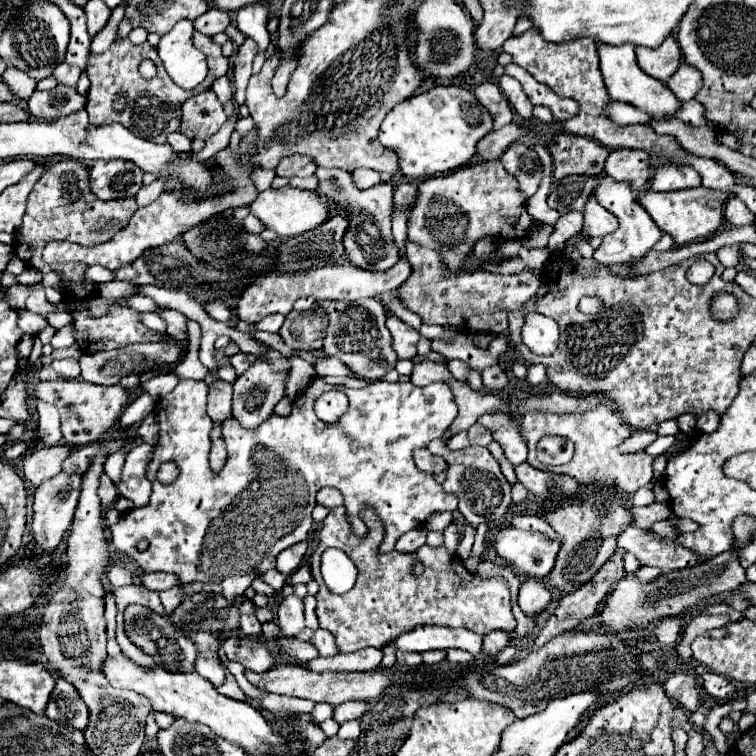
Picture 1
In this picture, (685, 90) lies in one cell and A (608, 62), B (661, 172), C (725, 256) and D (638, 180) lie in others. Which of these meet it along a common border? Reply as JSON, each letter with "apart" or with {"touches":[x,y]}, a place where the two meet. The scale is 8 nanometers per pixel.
{"A":{"touches":[672,92]},"B":"apart","C":"apart","D":"apart"}

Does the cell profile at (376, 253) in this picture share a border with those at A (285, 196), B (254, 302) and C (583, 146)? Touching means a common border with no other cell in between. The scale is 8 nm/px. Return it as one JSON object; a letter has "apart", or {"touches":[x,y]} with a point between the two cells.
{"A":{"touches":[323,199]},"B":{"touches":[371,271]},"C":"apart"}

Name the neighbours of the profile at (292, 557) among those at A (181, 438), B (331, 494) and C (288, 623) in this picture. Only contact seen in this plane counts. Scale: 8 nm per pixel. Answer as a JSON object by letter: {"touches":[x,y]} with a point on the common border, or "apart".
{"A":{"touches":[286,548]},"B":"apart","C":"apart"}

